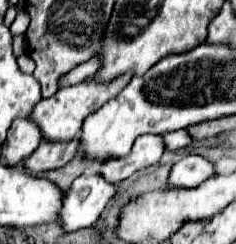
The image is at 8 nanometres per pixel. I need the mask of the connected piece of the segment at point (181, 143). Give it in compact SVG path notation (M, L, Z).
M179 129L179 131L171 131L171 133L165 133L163 135L163 141L167 145L167 149L181 149L181 147L187 147L193 143L193 137L187 129Z

